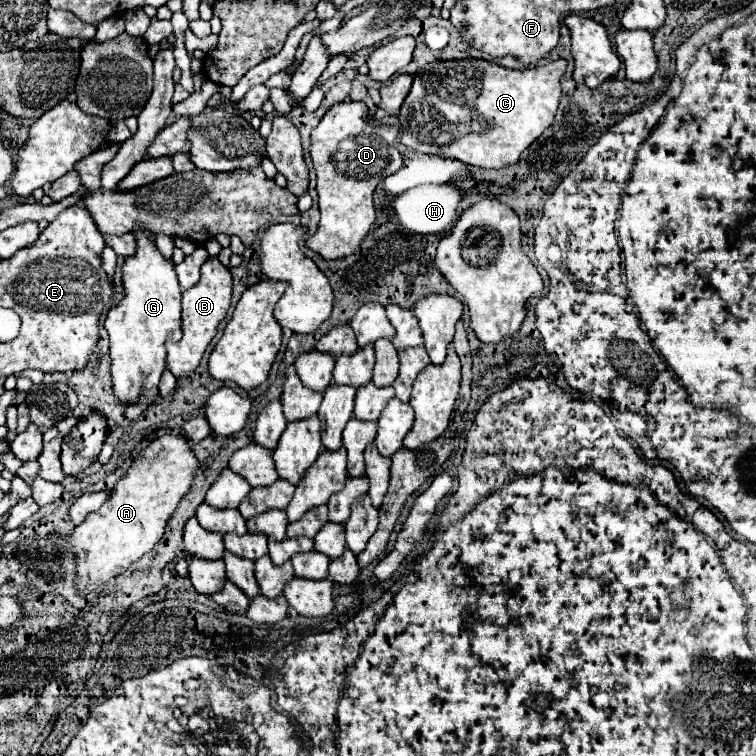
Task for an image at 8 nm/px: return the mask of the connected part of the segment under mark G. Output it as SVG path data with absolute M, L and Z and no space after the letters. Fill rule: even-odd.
M142 228L134 230L136 236L136 254L124 260L122 266L122 286L124 286L124 298L120 304L108 310L104 328L108 330L110 336L110 356L112 356L112 382L114 382L114 394L122 402L134 402L138 396L140 398L152 398L158 392L158 382L160 376L166 368L166 338L180 340L182 330L180 330L180 286L174 270L174 262L166 258L154 244L154 236Z

